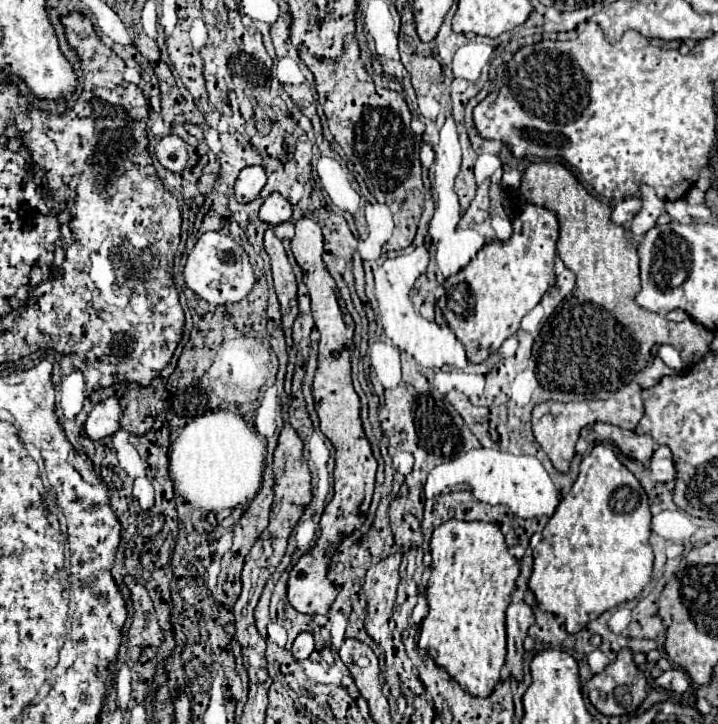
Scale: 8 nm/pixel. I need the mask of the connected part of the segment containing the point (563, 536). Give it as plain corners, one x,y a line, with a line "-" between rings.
598,443
589,452
589,456
583,458
579,466
579,476
561,502
565,502
565,508
557,508
557,512
551,516
553,520
543,530
539,544
533,548
537,560
529,580
529,590
535,594
539,610
561,616
565,620
567,632
575,634
587,622
601,616
605,610
637,598
641,590
649,584
653,572
653,550
649,544
651,512
647,494
641,488
639,480
617,460
615,452
603,443

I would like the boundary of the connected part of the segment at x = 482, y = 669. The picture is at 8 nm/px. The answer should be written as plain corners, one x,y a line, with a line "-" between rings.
449,520
441,524
441,528
435,528
431,538
431,556
433,564
427,588
429,614
421,622
417,645
427,650
435,664
445,668
465,692
477,698
487,698
501,680
501,668
505,664
505,610
515,592
519,562
509,556
505,538
495,524
461,520

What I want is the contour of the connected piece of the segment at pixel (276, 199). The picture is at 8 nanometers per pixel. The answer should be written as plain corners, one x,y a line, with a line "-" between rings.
273,192
261,206
259,218
267,222
269,226
277,226
281,222
287,222
291,218
291,204
287,198
283,198
279,192

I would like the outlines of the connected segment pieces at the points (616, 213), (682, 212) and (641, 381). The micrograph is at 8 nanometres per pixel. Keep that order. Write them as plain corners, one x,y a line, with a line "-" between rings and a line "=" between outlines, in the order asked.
629,196
629,198
621,200
619,204
615,204
615,208
613,208
613,212
611,212
611,220
613,220
615,224
625,226
625,224
639,212
639,208
641,208
641,200
635,198
635,196
=
673,200
673,202
667,202
667,204
665,204
667,214
669,214
675,222
689,224
689,222
693,222
693,220
691,220
691,216
687,214
685,208
687,208
687,202
685,202
685,200
=
655,358
653,364
649,364
645,370
641,370
641,372
635,376
635,380
637,380
637,384
639,384
641,388
649,388
649,386
657,384
657,380
661,380
661,376
667,376
667,374
679,374
679,372
667,368
661,358

